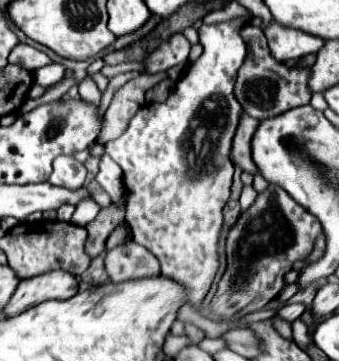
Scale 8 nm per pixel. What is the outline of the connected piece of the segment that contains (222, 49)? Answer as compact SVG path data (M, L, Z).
M231 19L231 21L225 21L225 23L217 23L217 25L201 25L199 27L199 39L201 39L201 45L203 45L203 53L201 57L191 63L191 71L177 83L177 89L167 97L167 101L163 103L149 103L149 105L143 105L135 117L131 119L129 123L129 129L115 141L109 141L105 143L105 153L111 155L111 159L115 159L115 163L123 169L123 185L127 189L127 201L125 201L125 221L131 229L131 237L135 243L143 245L145 249L149 249L159 265L161 265L161 275L163 277L171 277L175 281L179 281L181 285L185 285L189 291L191 291L191 305L199 305L205 297L205 293L209 291L209 285L213 283L213 277L217 273L217 267L219 267L219 261L217 261L217 241L219 241L219 233L221 233L221 225L223 225L223 207L231 195L231 179L233 179L233 163L229 159L229 147L231 147L231 139L235 135L235 129L239 125L239 113L241 113L241 105L237 103L235 95L233 95L233 85L235 85L235 75L237 75L237 69L241 67L243 59L245 59L245 53L247 53L247 47L243 43L243 39L239 37L239 29L247 23L247 19Z

